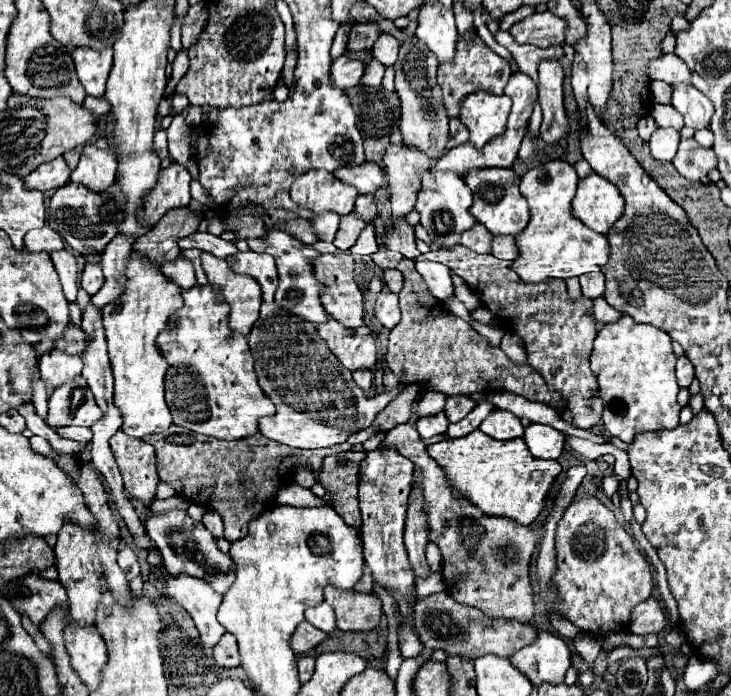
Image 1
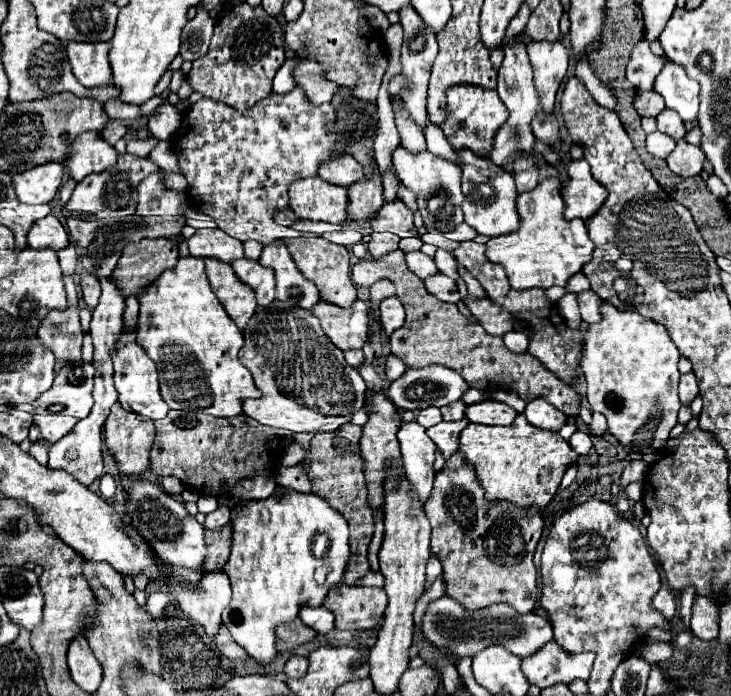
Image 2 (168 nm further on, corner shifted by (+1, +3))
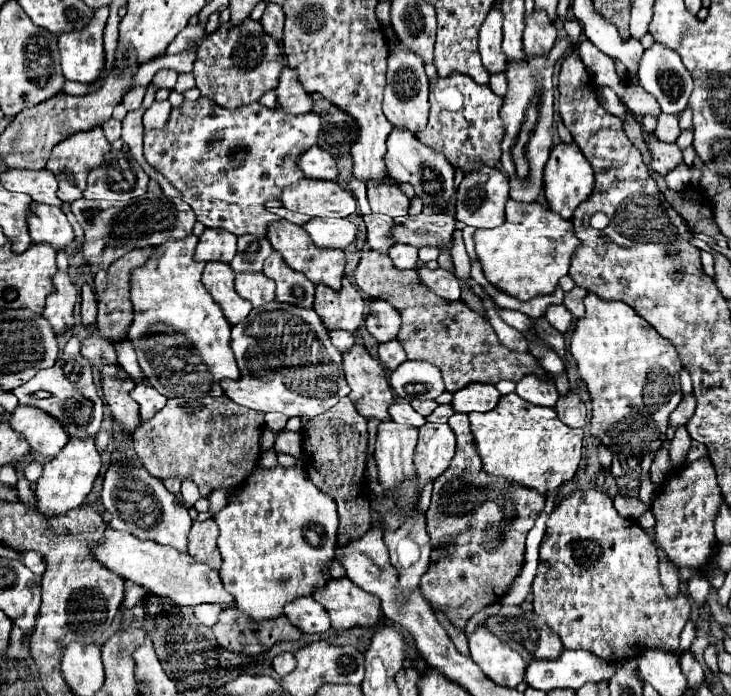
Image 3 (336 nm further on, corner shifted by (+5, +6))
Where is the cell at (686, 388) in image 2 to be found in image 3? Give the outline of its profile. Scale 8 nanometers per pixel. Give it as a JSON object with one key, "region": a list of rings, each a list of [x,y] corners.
{"region":[[[687,393],[687,395],[683,395],[679,407],[677,407],[677,409],[673,411],[673,415],[669,417],[669,425],[671,425],[671,427],[685,425],[685,423],[691,419],[693,411],[695,411],[695,395],[693,395],[693,393]]]}

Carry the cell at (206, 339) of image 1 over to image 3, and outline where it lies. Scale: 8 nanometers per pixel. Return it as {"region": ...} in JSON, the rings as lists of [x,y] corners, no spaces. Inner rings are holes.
{"region":[[[193,233],[179,241],[169,239],[169,243],[157,247],[147,265],[133,269],[131,301],[135,317],[127,337],[133,343],[147,343],[145,339],[157,333],[181,333],[187,339],[187,343],[195,347],[195,353],[203,359],[209,373],[215,377],[215,397],[221,397],[223,391],[219,387],[219,381],[223,377],[239,379],[239,369],[231,351],[231,325],[225,319],[225,315],[221,315],[221,309],[201,283],[205,263],[193,259],[195,247],[197,237]],[[207,319],[211,319],[211,323],[207,323]]]}

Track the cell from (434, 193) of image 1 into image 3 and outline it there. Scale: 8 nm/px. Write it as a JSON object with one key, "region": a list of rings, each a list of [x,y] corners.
{"region":[[[393,129],[387,137],[387,153],[385,153],[385,165],[389,177],[395,181],[407,181],[413,185],[415,195],[423,201],[425,207],[431,207],[437,213],[447,213],[449,199],[455,195],[455,183],[453,183],[453,165],[443,159],[443,155],[437,155],[429,147],[425,147],[411,131],[405,129]]]}

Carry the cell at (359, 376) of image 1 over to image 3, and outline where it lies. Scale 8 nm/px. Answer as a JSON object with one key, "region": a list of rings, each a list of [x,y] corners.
{"region":[[[329,331],[329,337],[333,341],[333,345],[343,353],[349,351],[355,345],[355,335],[349,335],[345,331]]]}

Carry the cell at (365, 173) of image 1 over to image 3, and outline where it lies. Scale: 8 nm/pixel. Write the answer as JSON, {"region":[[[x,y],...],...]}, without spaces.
{"region":[[[313,145],[307,155],[303,155],[299,159],[299,167],[305,173],[305,177],[311,179],[325,179],[325,181],[337,181],[339,169],[337,169],[337,161],[321,147]]]}

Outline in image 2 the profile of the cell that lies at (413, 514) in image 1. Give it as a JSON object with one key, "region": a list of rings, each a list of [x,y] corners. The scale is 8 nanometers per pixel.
{"region":[[[403,422],[397,432],[401,442],[401,458],[403,468],[407,472],[409,482],[413,484],[413,494],[425,502],[433,488],[433,462],[435,462],[435,446],[433,440],[425,434],[425,428],[419,422]]]}

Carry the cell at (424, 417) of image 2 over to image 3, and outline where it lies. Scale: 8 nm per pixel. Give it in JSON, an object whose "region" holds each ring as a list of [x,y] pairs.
{"region":[[[415,399],[411,405],[413,405],[413,409],[415,409],[419,415],[427,417],[427,415],[431,415],[431,413],[435,411],[435,407],[437,407],[439,403],[437,403],[437,401],[417,401],[417,399]]]}

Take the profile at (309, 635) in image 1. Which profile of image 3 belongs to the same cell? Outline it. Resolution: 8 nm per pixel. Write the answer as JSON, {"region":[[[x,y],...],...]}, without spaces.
{"region":[[[231,607],[221,611],[219,621],[213,625],[213,633],[225,651],[245,655],[259,655],[279,641],[299,641],[303,635],[285,615],[253,623],[245,619],[245,615],[237,615]]]}

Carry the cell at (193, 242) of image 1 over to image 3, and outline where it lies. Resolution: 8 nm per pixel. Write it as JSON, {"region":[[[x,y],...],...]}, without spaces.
{"region":[[[205,229],[199,237],[195,259],[197,261],[223,261],[231,263],[235,255],[237,237],[225,229]]]}

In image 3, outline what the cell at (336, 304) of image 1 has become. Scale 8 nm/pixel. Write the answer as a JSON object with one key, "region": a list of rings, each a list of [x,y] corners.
{"region":[[[277,221],[269,225],[267,231],[267,239],[273,245],[275,251],[281,253],[281,257],[285,259],[285,263],[295,269],[301,271],[309,281],[313,281],[315,285],[327,285],[333,291],[341,289],[341,279],[343,279],[343,271],[345,271],[345,253],[341,249],[325,249],[325,247],[317,247],[309,241],[309,233],[299,227],[293,225],[289,221]]]}

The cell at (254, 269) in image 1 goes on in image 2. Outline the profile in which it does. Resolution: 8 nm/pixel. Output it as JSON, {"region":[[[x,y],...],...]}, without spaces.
{"region":[[[247,258],[235,260],[231,266],[237,278],[253,288],[259,306],[269,306],[275,300],[275,272],[271,268],[265,268],[259,262]]]}

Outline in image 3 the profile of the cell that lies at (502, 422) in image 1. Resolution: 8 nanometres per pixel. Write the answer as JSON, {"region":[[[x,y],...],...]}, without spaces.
{"region":[[[471,383],[469,387],[465,387],[453,395],[451,405],[459,413],[471,413],[471,411],[487,413],[497,407],[499,399],[501,399],[501,393],[493,385]]]}

